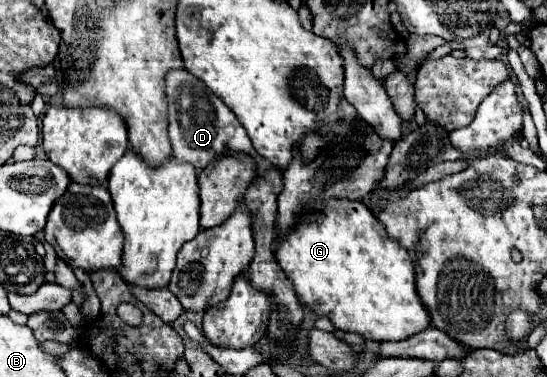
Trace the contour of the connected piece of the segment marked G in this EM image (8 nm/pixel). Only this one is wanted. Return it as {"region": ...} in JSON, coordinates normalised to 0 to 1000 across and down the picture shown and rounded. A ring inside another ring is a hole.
{"region":[[[605,533],[587,554],[587,565],[558,576],[528,629],[517,629],[506,650],[503,682],[525,740],[536,751],[547,798],[580,836],[601,841],[616,873],[656,883],[678,905],[729,905],[781,873],[788,862],[788,841],[762,777],[759,703],[744,660],[700,607],[704,602],[686,581],[667,538]]]}

